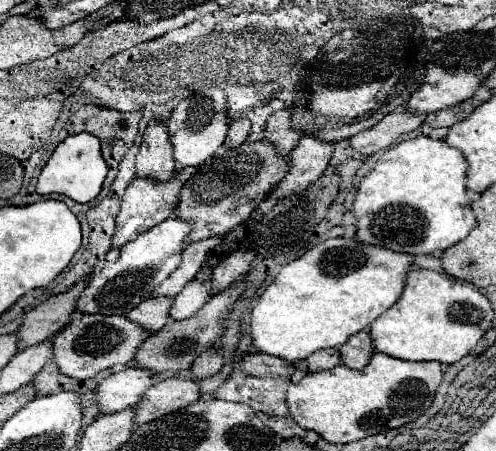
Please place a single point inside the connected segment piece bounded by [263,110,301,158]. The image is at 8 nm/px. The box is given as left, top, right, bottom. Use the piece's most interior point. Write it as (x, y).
(278, 132)

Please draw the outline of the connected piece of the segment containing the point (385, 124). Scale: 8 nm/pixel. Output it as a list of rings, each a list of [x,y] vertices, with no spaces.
[[[395,110],[395,112],[387,114],[373,128],[369,128],[369,130],[353,136],[349,140],[351,142],[351,148],[357,150],[359,154],[373,156],[375,152],[385,150],[391,144],[395,144],[401,134],[407,134],[407,132],[417,130],[425,122],[425,118],[427,116],[417,116],[417,114],[411,114],[411,112]]]

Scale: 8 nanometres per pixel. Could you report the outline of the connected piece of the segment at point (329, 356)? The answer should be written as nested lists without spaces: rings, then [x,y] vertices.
[[[325,348],[307,358],[307,368],[309,372],[319,372],[319,370],[329,370],[341,362],[339,352],[335,348]]]

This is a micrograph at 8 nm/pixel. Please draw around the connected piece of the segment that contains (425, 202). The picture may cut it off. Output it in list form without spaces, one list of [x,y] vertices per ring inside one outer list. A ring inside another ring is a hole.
[[[417,136],[407,142],[399,142],[385,150],[377,160],[375,168],[361,180],[357,198],[353,202],[353,216],[357,220],[355,240],[367,246],[391,248],[393,252],[405,254],[437,254],[463,240],[475,226],[475,216],[469,206],[465,188],[467,162],[457,148],[447,146],[443,140],[431,140]]]

